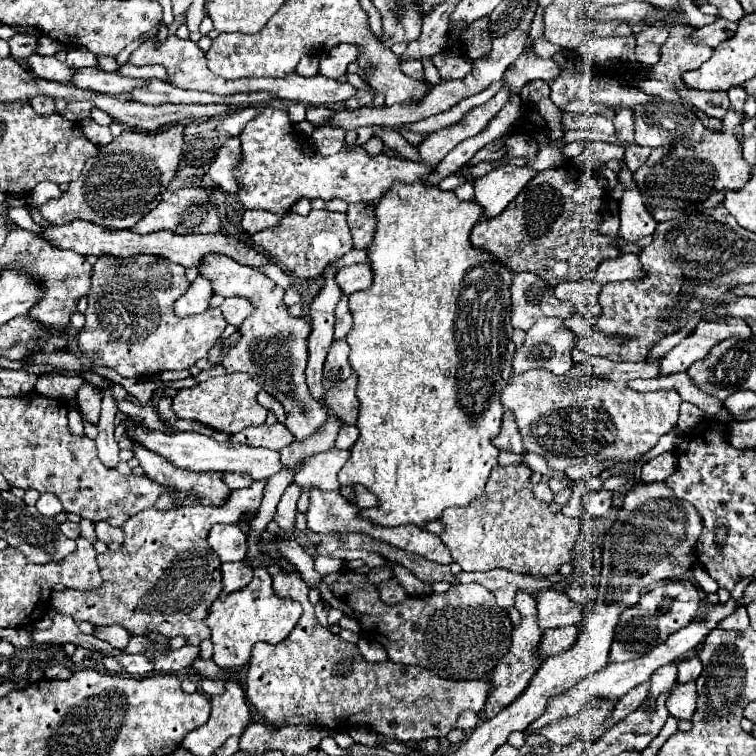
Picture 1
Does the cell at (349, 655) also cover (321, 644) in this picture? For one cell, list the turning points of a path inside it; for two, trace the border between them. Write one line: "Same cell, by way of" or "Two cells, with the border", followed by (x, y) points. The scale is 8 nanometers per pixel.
Same cell, by way of (334, 655)

